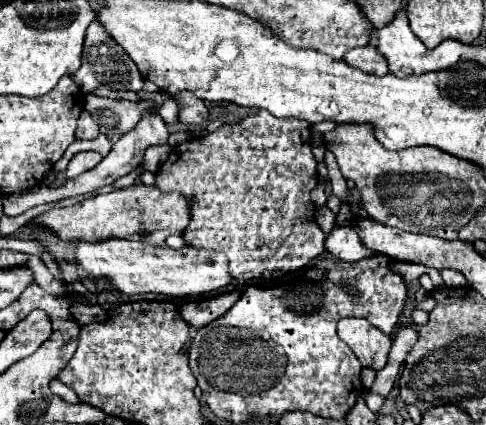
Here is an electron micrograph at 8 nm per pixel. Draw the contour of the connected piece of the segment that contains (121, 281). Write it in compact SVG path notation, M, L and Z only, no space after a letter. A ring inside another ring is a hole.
M106 240L106 242L76 242L76 264L94 278L108 278L120 292L132 294L160 294L168 300L200 298L208 292L226 288L234 278L228 272L228 258L222 252L184 246L172 250L168 246L150 246L134 240Z

